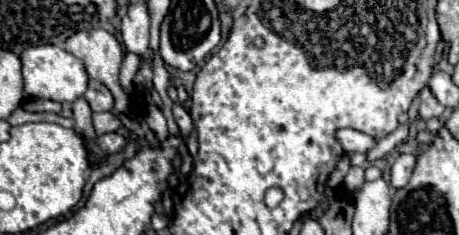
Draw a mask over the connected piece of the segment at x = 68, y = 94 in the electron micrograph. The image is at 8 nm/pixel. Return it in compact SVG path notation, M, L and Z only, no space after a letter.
M53 44L31 46L21 54L21 62L23 62L25 92L33 98L45 98L55 102L75 102L87 90L89 76L85 72L83 62L59 46L53 46Z

